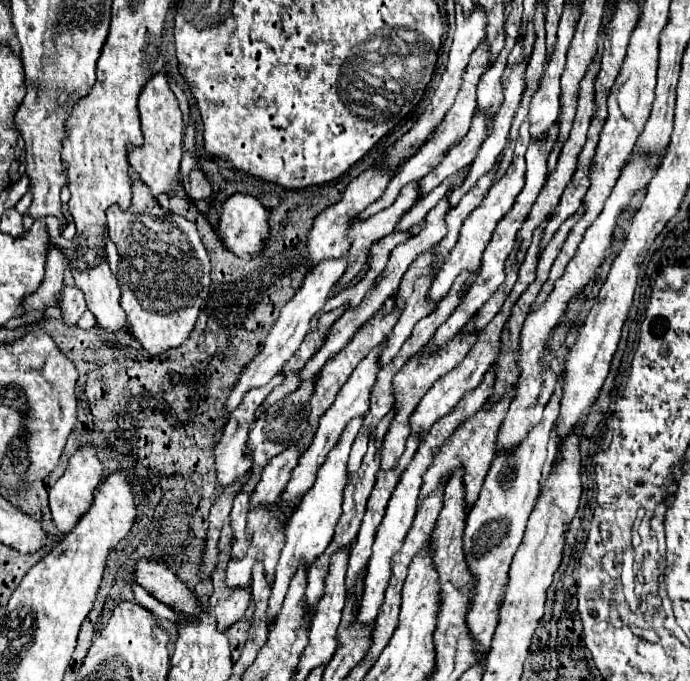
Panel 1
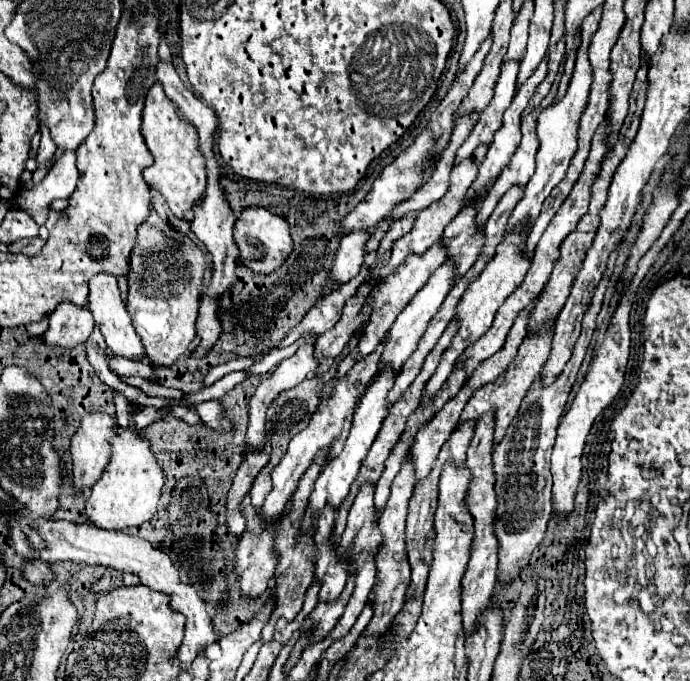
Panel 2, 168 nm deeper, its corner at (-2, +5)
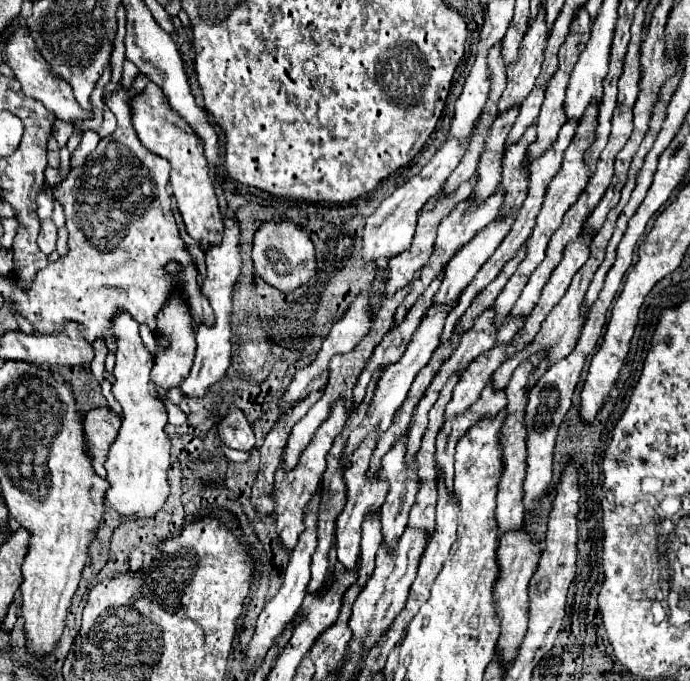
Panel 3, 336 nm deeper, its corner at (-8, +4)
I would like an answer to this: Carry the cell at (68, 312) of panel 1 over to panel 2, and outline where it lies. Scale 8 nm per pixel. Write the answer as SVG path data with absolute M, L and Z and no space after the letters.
M64 302L50 314L50 326L42 334L42 338L48 344L72 348L84 344L92 334L92 328L94 318L86 306L76 308L76 304L72 302Z

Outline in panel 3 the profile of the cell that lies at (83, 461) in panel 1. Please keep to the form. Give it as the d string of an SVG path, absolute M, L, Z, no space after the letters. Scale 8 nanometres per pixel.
M108 407L92 409L86 413L84 429L86 429L86 443L88 443L88 453L92 457L94 471L100 477L106 477L106 469L104 469L106 453L108 453L110 445L114 443L114 437L118 435L120 415Z

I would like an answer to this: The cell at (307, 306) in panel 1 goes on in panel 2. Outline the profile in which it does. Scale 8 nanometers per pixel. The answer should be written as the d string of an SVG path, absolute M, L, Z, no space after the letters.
M356 230L350 232L346 236L342 236L340 246L336 250L332 268L328 272L328 280L322 288L322 294L330 294L336 286L348 282L350 278L354 278L364 262L364 242L368 240L370 230Z

